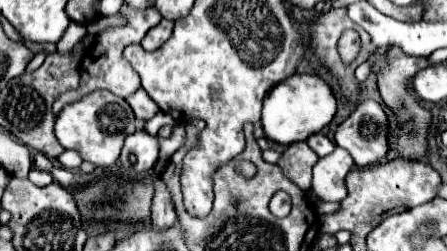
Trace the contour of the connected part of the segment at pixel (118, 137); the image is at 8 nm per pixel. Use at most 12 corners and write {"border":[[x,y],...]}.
{"border":[[94,91],[56,117],[64,149],[116,163],[136,117],[126,99]]}

